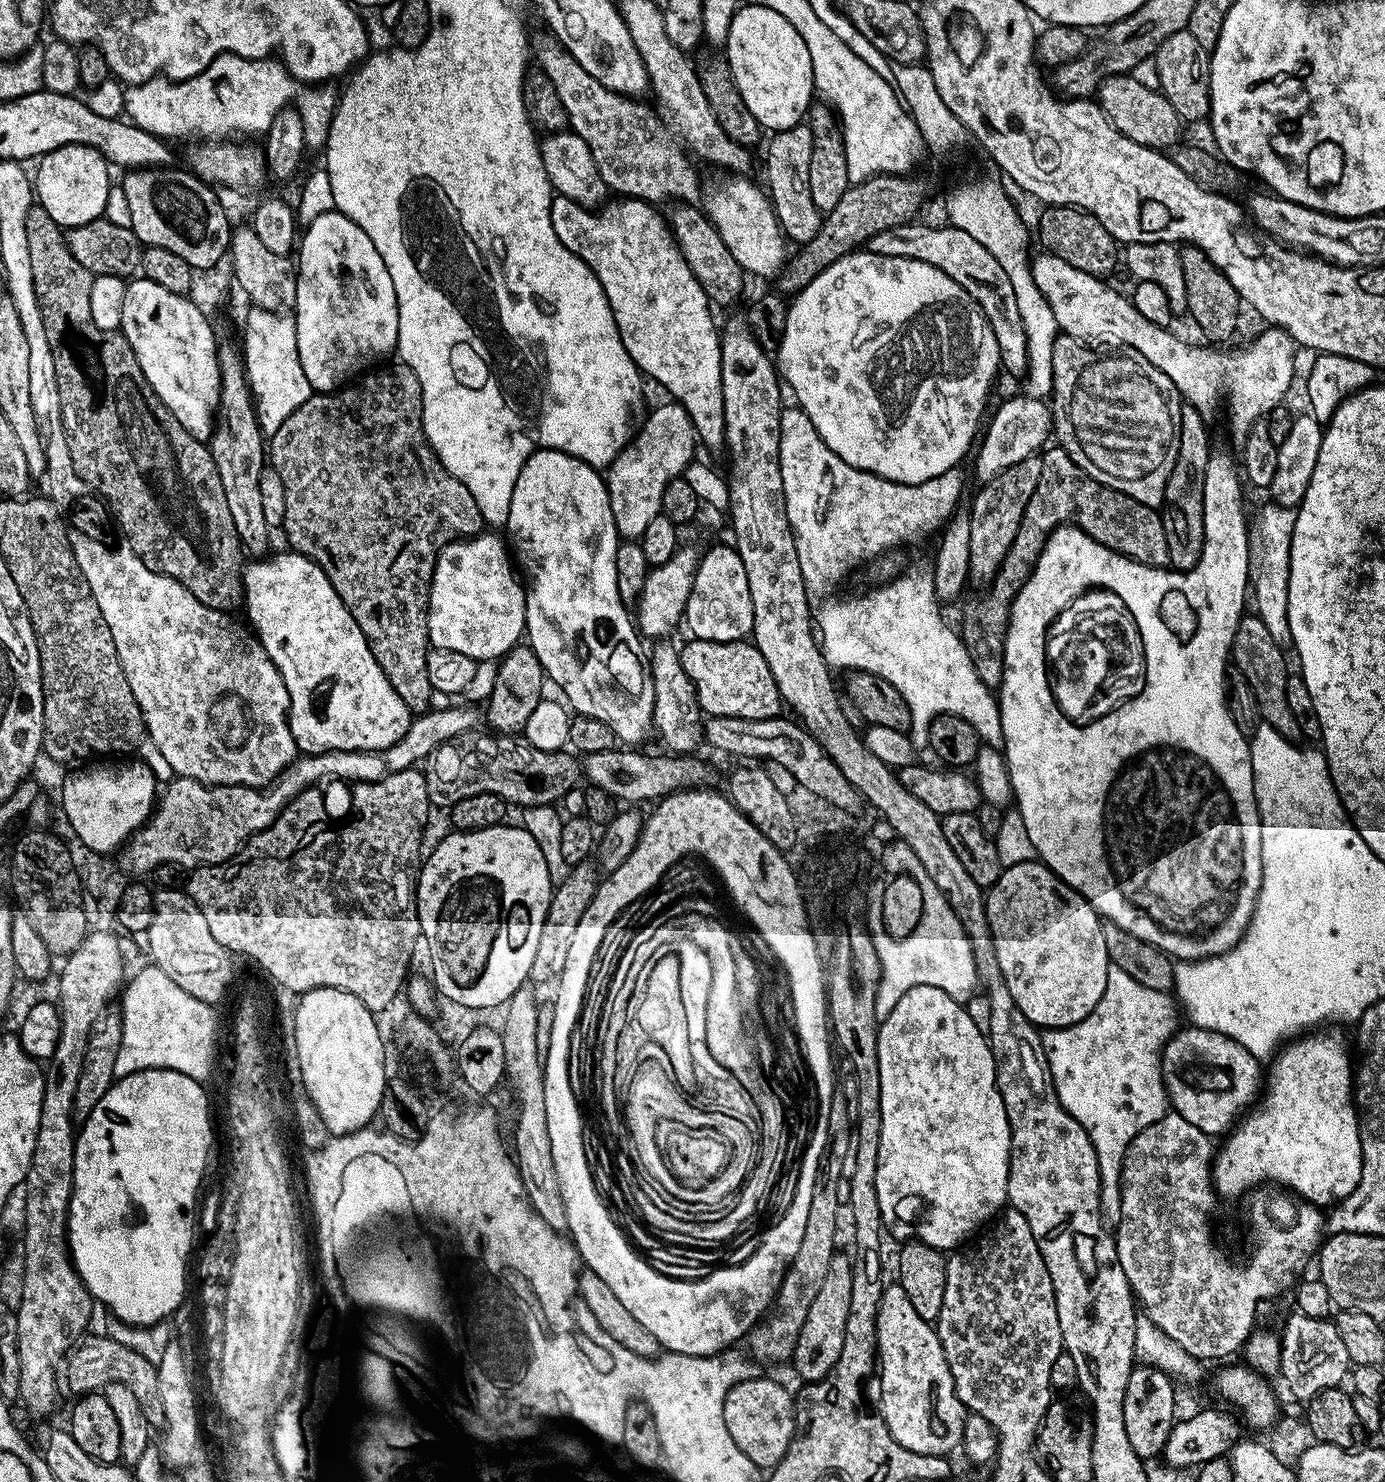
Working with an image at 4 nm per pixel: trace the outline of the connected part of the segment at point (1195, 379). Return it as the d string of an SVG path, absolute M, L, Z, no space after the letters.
M1040 254L1031 261L1032 277L1046 302L1054 310L1057 329L1063 335L1072 336L1081 344L1095 346L1105 344L1108 350L1131 350L1142 354L1148 362L1154 362L1170 382L1174 382L1181 397L1191 407L1199 410L1201 416L1208 418L1220 404L1223 396L1232 396L1232 432L1237 438L1248 435L1255 420L1267 417L1268 411L1283 398L1292 384L1292 375L1296 372L1296 352L1298 345L1288 331L1275 326L1265 327L1265 332L1257 340L1249 342L1245 348L1236 348L1233 352L1219 352L1219 347L1203 348L1200 344L1187 344L1180 336L1175 336L1172 330L1160 328L1154 322L1146 322L1142 314L1132 305L1131 299L1120 292L1115 292L1101 277L1091 276L1082 270L1074 270L1070 262L1062 262L1062 258L1051 254Z

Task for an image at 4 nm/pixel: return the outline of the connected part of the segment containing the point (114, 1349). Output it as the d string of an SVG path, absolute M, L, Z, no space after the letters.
M85 1334L71 1345L66 1359L62 1364L62 1384L75 1394L92 1394L102 1390L107 1384L125 1384L138 1398L138 1406L145 1416L156 1418L160 1416L160 1406L156 1398L156 1370L146 1358L134 1350L111 1340L105 1334L91 1336Z

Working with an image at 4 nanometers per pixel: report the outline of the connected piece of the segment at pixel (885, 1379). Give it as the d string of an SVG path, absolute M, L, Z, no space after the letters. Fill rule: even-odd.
M897 1282L889 1283L880 1299L880 1309L876 1315L876 1355L879 1360L878 1376L880 1372L878 1411L894 1439L914 1454L943 1458L947 1452L952 1452L955 1448L957 1451L962 1445L964 1433L964 1403L956 1393L954 1378L950 1374L950 1366L935 1327L914 1310L906 1290Z

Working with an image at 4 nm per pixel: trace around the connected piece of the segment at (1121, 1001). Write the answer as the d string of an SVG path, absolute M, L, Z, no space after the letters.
M1109 963L1106 990L1102 990L1102 998L1092 1013L1082 1018L1082 1022L1071 1024L1068 1028L1047 1029L1040 1038L1058 1098L1064 1109L1082 1126L1082 1130L1086 1130L1096 1151L1100 1171L1100 1207L1104 1209L1105 1217L1112 1222L1120 1218L1120 1175L1130 1142L1139 1132L1146 1130L1146 1126L1161 1120L1170 1108L1168 1092L1164 1089L1164 1075L1160 1069L1160 1057L1164 1054L1169 1038L1178 1031L1176 1012L1177 1001L1169 993L1142 986L1142 983L1130 978L1125 970Z

